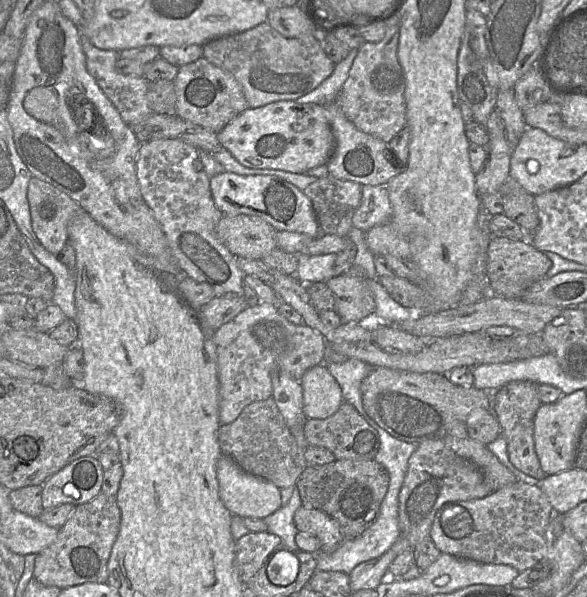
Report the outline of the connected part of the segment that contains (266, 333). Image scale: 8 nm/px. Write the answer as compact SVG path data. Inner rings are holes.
M272 303L247 306L213 333L213 342L217 351L220 425L233 422L250 403L272 397L274 370L283 370L300 381L307 370L325 363L327 346L321 334L305 324L291 323Z

